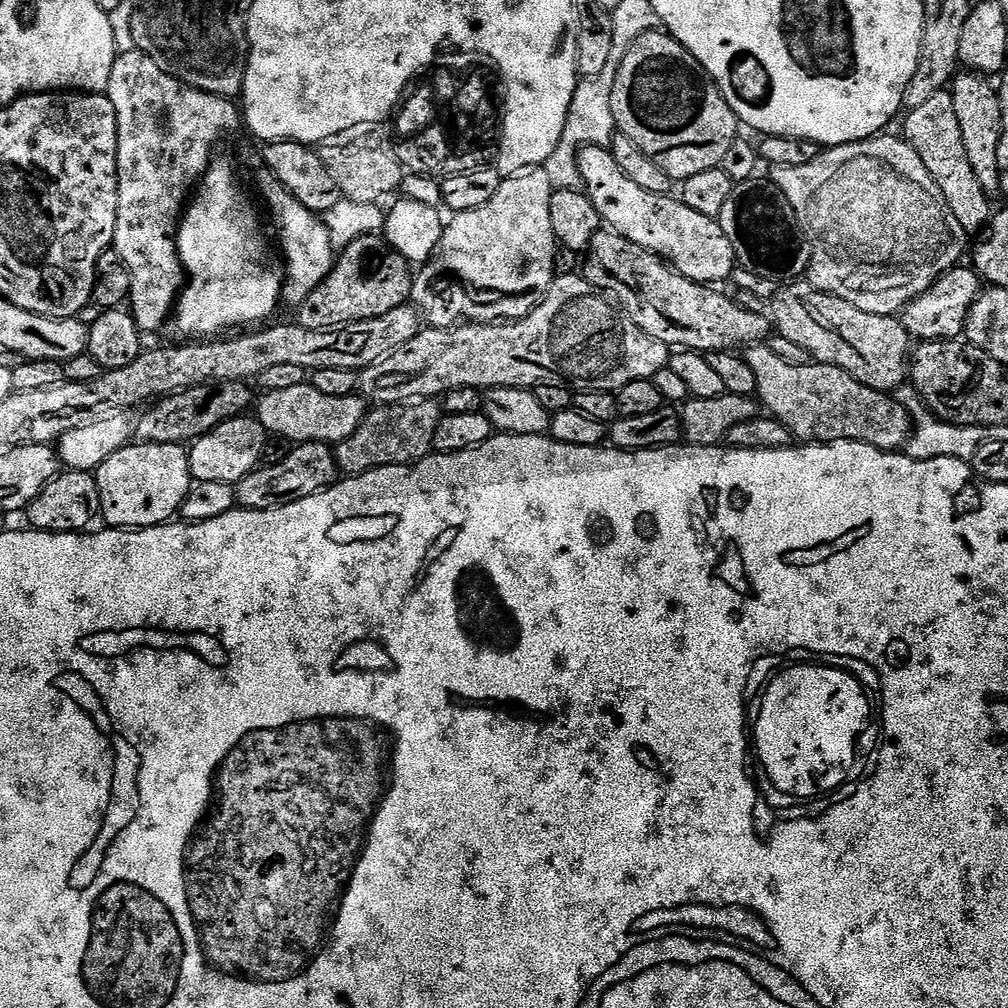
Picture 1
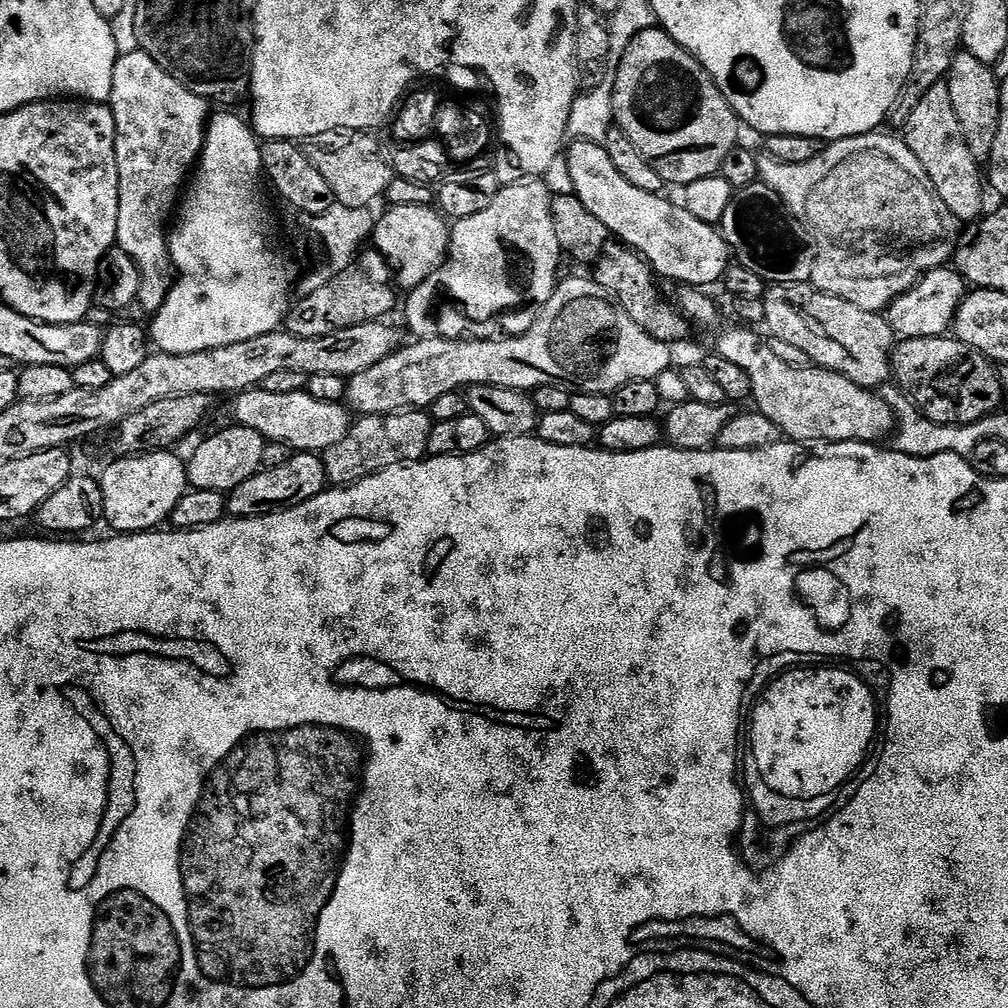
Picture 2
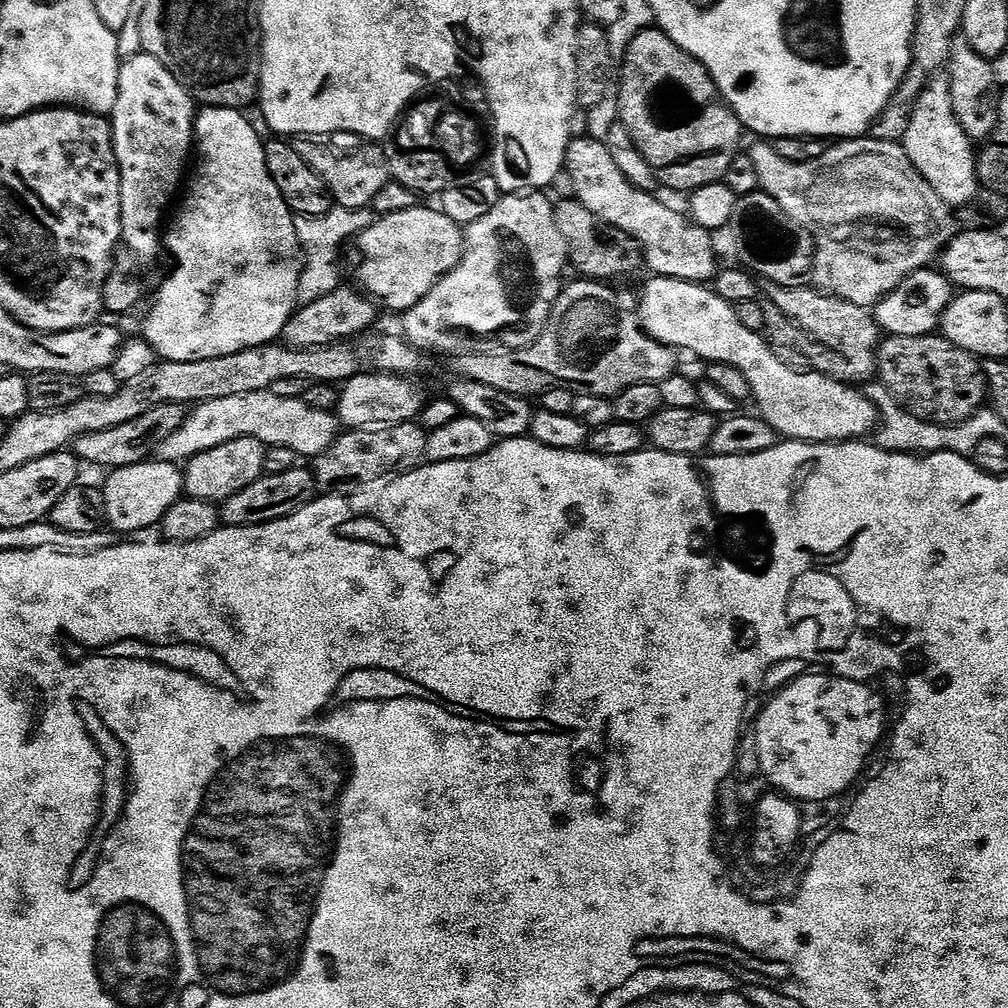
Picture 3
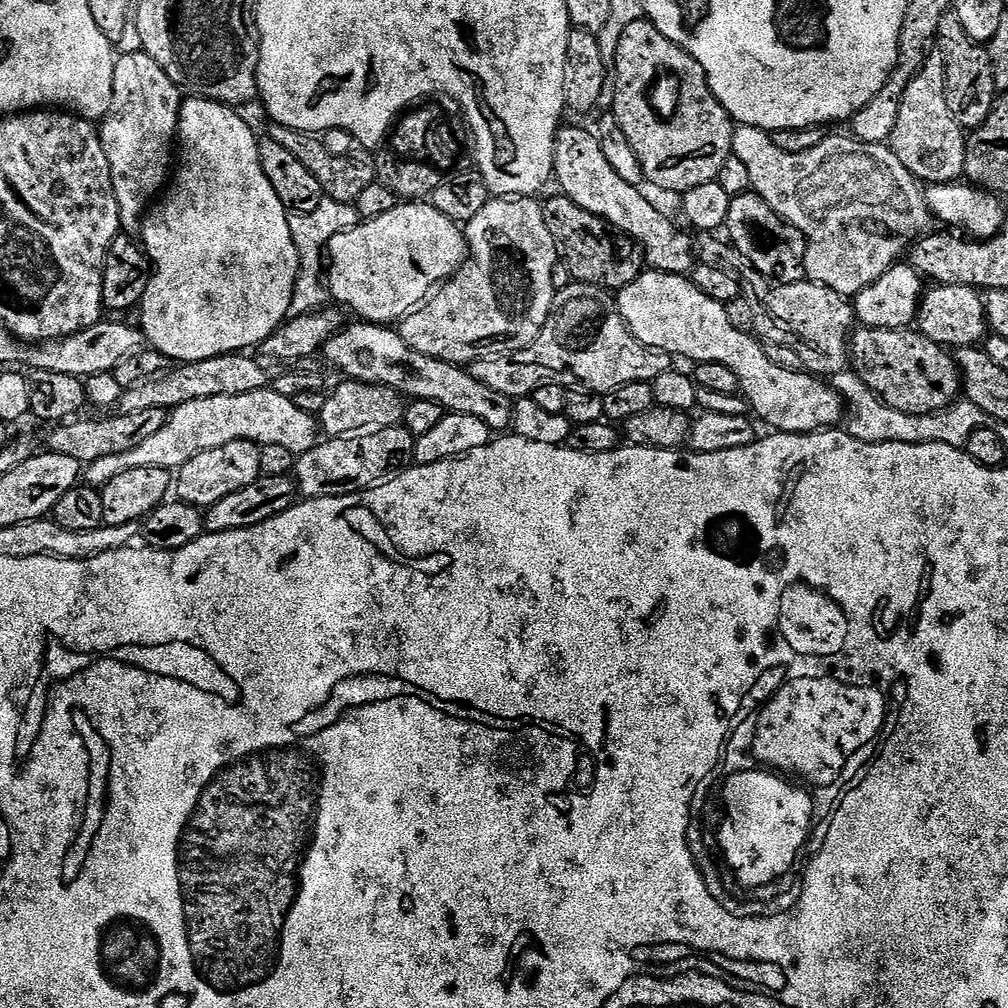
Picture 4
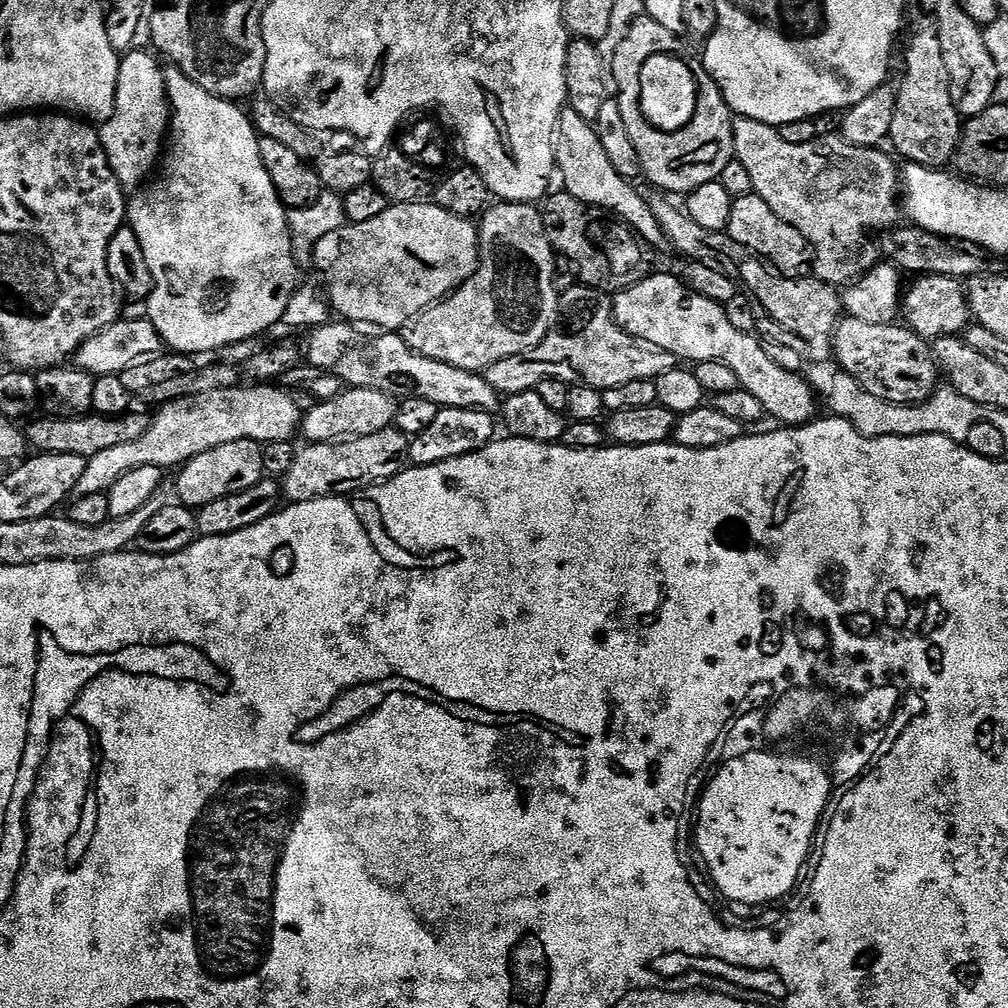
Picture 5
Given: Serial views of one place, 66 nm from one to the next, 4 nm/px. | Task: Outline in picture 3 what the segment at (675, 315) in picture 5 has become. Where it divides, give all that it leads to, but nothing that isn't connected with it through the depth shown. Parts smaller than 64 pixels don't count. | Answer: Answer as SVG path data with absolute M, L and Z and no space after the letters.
M653 275L648 279L652 280L645 282L638 307L644 333L667 348L685 348L701 356L704 362L742 370L746 382L750 382L752 400L760 407L757 408L759 415L781 437L811 440L813 444L856 442L875 429L876 408L859 387L815 370L790 370L790 366L779 360L773 345L759 331L747 329L737 318L733 305L727 304L711 287L669 276Z

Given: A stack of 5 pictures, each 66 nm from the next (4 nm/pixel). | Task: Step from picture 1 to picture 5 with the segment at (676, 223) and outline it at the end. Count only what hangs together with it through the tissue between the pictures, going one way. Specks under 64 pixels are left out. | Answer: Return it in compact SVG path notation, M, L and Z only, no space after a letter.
M567 106L560 112L560 123L556 129L554 141L556 150L556 166L558 180L562 183L563 191L574 198L586 202L595 208L604 208L611 212L617 220L623 220L629 228L637 232L653 248L660 250L665 247L666 239L658 218L650 210L648 200L635 192L633 181L622 178L610 158L606 158L606 150L602 150L602 142L598 138L595 127L589 121L578 118L574 110Z

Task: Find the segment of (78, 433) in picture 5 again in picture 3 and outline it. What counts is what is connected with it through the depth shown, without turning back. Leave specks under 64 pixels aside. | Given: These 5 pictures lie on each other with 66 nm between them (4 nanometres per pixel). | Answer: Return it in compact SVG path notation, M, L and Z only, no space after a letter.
M182 404L154 406L154 410L146 410L146 414L141 414L139 418L133 418L122 426L114 426L110 430L86 432L73 440L70 448L77 460L85 465L97 464L98 467L104 468L103 470L139 464L140 461L149 459L155 453L156 447L170 434L174 434L178 426L182 426L185 415L186 408Z

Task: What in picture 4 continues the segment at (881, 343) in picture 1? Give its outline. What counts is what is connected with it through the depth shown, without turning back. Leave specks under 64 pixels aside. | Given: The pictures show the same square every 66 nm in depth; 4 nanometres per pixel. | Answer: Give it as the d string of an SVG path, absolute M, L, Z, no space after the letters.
M748 266L745 269L743 283L752 284L759 307L763 311L765 308L772 319L772 328L766 329L763 336L768 344L781 344L794 350L794 354L802 358L805 369L821 378L837 376L849 367L854 308L845 297L807 278L793 284L782 284L769 280L756 268Z

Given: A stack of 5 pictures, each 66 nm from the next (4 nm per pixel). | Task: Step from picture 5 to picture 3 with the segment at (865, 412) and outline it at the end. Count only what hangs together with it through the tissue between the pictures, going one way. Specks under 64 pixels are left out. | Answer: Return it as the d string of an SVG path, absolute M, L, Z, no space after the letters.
M879 382L869 383L863 389L863 393L865 398L875 406L878 417L878 423L874 429L874 443L877 448L887 452L911 452L913 454L953 452L959 456L971 457L974 446L978 446L978 442L982 442L982 438L990 434L987 411L984 410L975 412L968 420L960 424L934 424L908 411Z

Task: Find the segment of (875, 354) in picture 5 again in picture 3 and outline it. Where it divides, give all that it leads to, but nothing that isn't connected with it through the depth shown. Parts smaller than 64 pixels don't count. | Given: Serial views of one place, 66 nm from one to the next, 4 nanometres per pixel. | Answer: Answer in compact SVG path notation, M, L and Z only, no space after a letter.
M888 336L881 339L876 349L876 376L879 383L908 411L934 424L960 424L985 407L988 383L984 380L981 361L966 350L954 346L945 336Z

